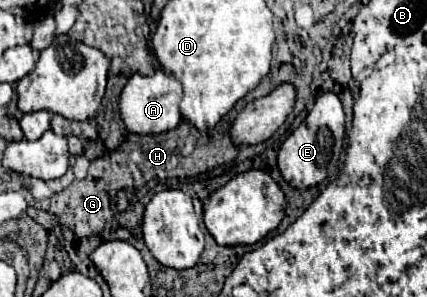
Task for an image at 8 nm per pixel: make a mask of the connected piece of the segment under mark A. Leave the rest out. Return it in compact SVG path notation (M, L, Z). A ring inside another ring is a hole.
M155 72L151 76L141 76L141 74L133 74L127 82L127 86L121 92L121 100L119 100L119 112L121 112L121 120L125 122L127 130L133 134L161 134L161 132L169 132L173 128L177 128L177 124L181 122L181 114L179 114L179 102L183 98L183 88L181 82L175 80L173 76L167 76L165 72Z

